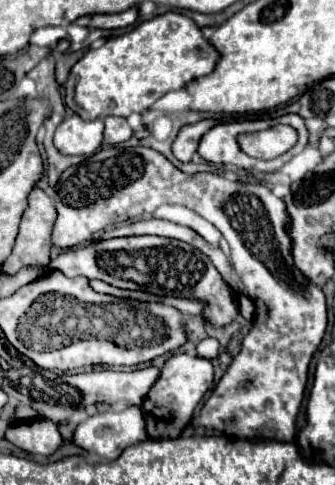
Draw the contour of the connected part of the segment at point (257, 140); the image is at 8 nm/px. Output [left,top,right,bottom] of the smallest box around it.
[240,125,296,159]

